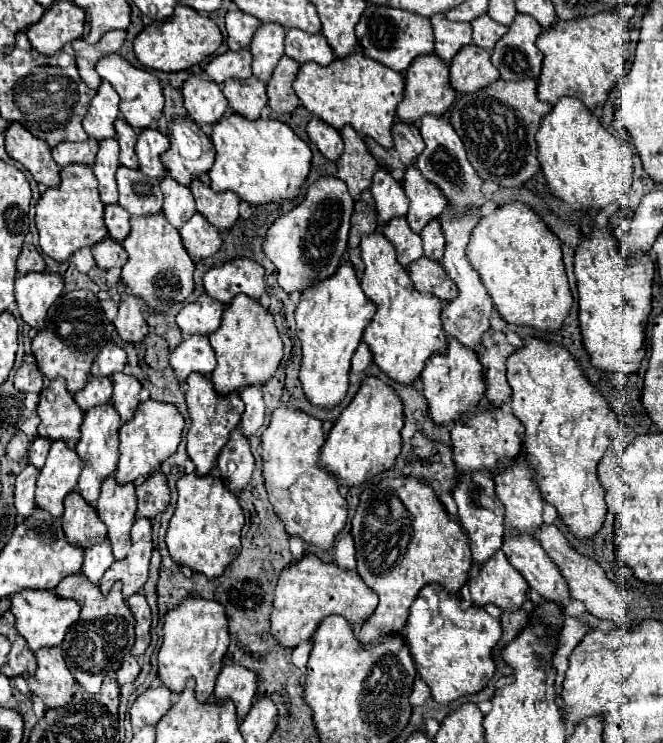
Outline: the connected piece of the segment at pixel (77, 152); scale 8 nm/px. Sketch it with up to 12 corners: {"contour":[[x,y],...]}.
{"contour":[[64,141],[52,149],[60,167],[94,165],[98,141]]}

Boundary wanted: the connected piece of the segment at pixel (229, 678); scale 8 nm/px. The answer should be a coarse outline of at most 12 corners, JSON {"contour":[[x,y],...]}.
{"contour":[[236,663],[218,675],[216,699],[230,697],[238,719],[252,707],[258,675]]}

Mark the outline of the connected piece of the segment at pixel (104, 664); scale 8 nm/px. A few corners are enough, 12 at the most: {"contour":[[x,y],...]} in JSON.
{"contour":[[84,573],[54,589],[78,601],[62,641],[74,679],[98,693],[134,645],[116,583],[100,593]]}

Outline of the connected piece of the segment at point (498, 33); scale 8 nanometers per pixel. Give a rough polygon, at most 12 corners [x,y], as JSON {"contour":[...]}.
{"contour":[[488,13],[472,21],[474,43],[492,51],[508,31]]}

